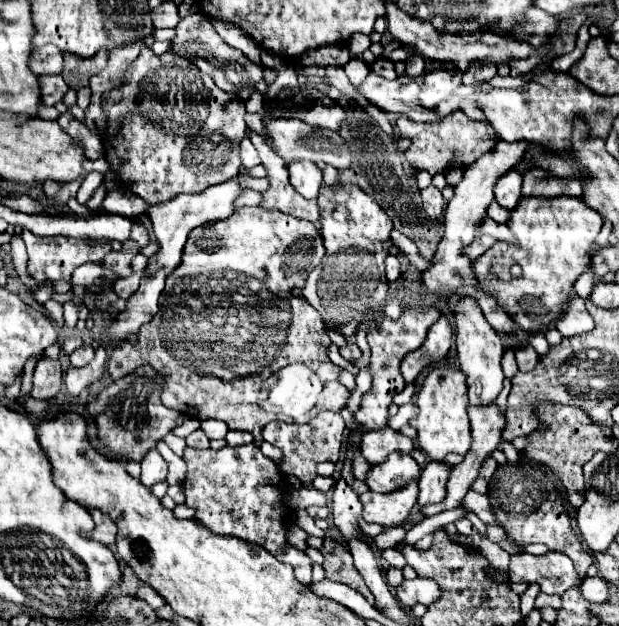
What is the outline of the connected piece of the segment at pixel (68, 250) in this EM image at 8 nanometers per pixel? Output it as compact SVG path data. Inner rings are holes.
M24 229L22 231L24 243L26 243L26 251L28 251L28 273L36 279L36 281L70 281L72 271L88 261L100 263L104 259L104 255L110 251L108 241L104 241L104 245L88 245L82 239L72 239L72 237L64 237L64 235L56 235L56 237L42 237L42 235L34 235L32 231Z

